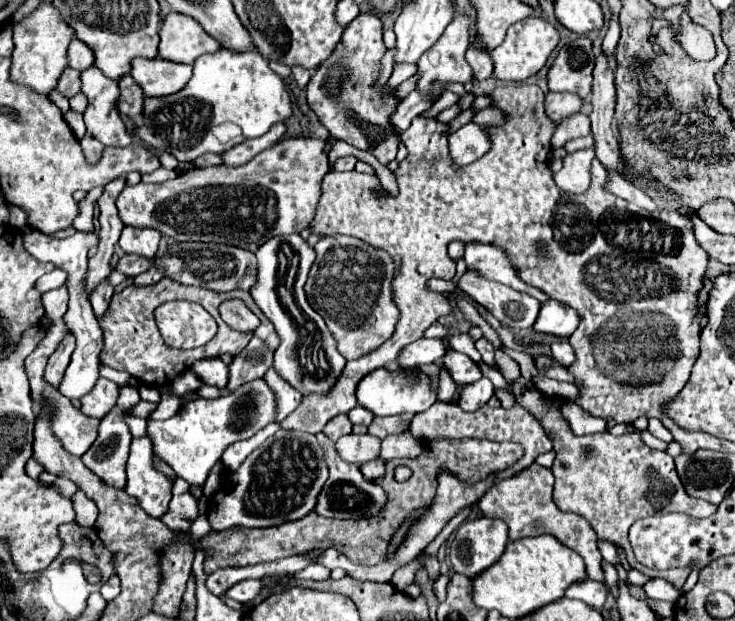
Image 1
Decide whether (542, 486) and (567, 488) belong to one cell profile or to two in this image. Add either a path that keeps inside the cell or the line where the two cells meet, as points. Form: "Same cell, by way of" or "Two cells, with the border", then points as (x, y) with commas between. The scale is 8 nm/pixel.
Two cells, with the border (551, 468), (555, 479), (553, 484), (553, 500), (558, 509), (563, 512), (576, 513), (576, 515), (583, 517), (598, 534), (600, 541)

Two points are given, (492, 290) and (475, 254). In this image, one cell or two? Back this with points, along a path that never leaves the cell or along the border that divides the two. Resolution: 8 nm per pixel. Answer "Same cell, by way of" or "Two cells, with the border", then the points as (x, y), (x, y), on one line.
Two cells, with the border (467, 269), (476, 272), (477, 276), (489, 279), (490, 281), (499, 281), (512, 289), (527, 293), (543, 304)

